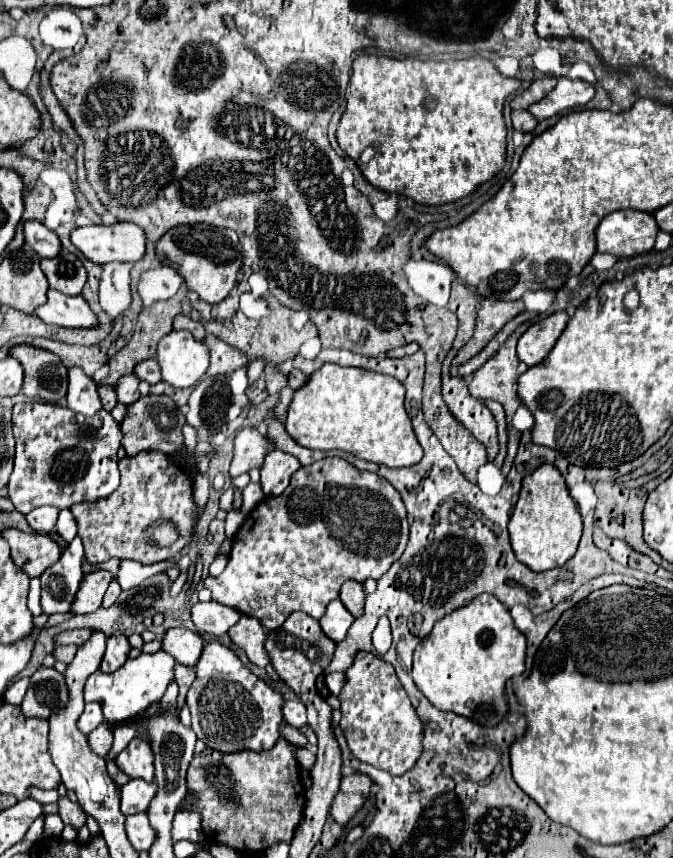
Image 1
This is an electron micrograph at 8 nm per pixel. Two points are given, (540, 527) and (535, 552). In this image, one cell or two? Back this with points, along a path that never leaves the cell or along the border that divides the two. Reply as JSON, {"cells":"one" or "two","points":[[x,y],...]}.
{"cells":"one","points":[[545,539]]}

